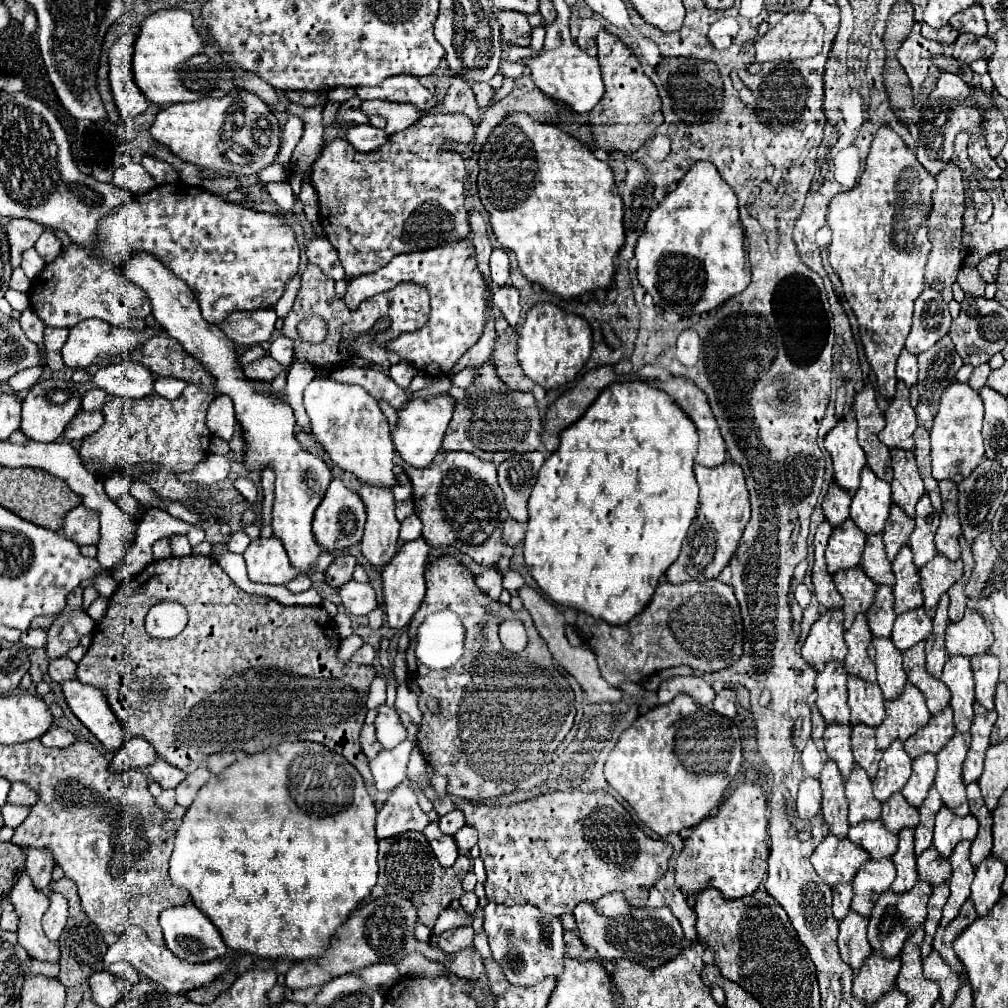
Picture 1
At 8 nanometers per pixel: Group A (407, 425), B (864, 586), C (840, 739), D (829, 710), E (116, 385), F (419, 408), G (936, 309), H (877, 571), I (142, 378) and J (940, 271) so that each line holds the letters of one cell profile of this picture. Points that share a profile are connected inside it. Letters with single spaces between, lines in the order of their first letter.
A F
B
C
D
E I
G
H
J

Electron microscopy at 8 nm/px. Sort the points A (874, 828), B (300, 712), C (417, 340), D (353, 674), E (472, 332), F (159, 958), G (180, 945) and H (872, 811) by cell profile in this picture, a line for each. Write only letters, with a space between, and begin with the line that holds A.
A
B D
C E
F
G
H

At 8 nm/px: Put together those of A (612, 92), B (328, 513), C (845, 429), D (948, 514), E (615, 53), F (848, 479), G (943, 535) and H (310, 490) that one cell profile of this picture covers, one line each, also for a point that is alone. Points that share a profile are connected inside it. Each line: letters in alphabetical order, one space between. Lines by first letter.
A E
B
C F
D G
H

